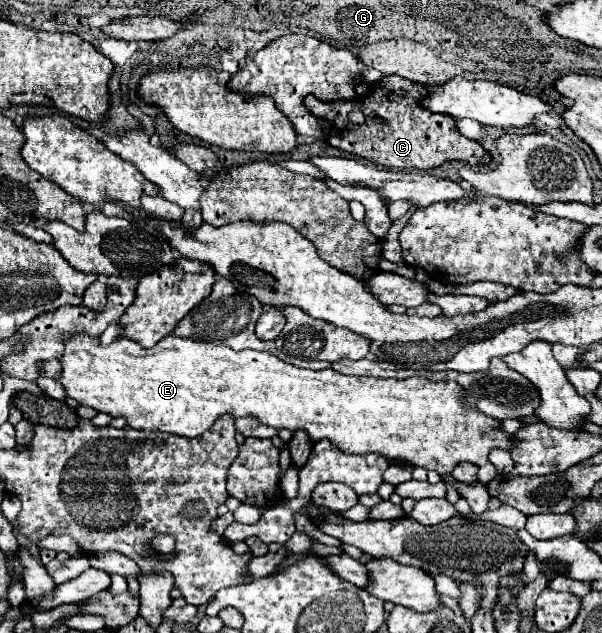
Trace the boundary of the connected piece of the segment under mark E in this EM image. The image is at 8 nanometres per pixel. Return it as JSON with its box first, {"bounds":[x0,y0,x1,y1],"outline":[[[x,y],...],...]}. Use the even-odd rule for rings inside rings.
{"bounds":[59,334,511,484],"outline":[[[85,334],[67,340],[65,346],[67,348],[61,356],[63,374],[59,382],[65,386],[69,398],[75,398],[79,404],[91,406],[113,418],[121,416],[135,430],[159,430],[195,438],[223,416],[231,416],[233,420],[251,416],[259,420],[259,424],[277,430],[287,428],[293,434],[297,430],[305,430],[313,442],[327,438],[347,454],[377,452],[385,458],[403,458],[425,470],[437,470],[441,476],[449,474],[455,464],[467,460],[479,466],[481,484],[489,484],[495,478],[495,468],[487,458],[489,450],[511,448],[509,434],[499,430],[499,422],[495,418],[481,414],[471,404],[463,404],[463,390],[455,382],[431,382],[423,376],[405,380],[345,376],[331,368],[297,368],[263,350],[235,352],[227,346],[177,336],[165,336],[149,350],[127,338],[119,338],[111,346],[103,348],[97,338],[89,338]]]}

